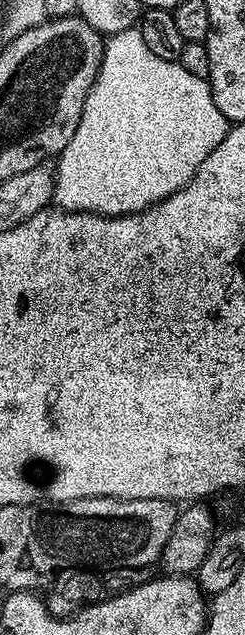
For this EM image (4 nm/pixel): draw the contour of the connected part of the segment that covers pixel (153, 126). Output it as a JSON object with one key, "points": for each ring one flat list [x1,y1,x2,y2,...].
{"points":[[138,27,125,29,121,33,112,35,104,43,103,61,97,78,85,98,85,110,81,110,81,122,77,122,77,134,73,134,73,138,69,138,69,146,65,146,65,150,57,157,59,165,56,163,53,168,55,173,54,203,64,212,96,212,99,216,128,216,134,212,151,208,157,202,169,198,177,190,181,190,191,181,193,174,197,174,201,162,205,162,205,158,209,158,209,154,213,154,213,150,217,150,217,146,221,146,228,127,229,122,225,118,225,114,221,114,221,110,217,110,217,102,213,102,211,85,206,80,197,78,197,74,189,74,189,70,185,70,185,66,181,66,178,60,157,58,157,54,153,54,153,50,149,50,149,46,145,46,145,38,141,38]]}

